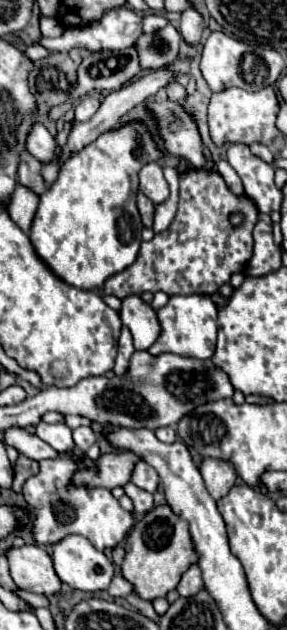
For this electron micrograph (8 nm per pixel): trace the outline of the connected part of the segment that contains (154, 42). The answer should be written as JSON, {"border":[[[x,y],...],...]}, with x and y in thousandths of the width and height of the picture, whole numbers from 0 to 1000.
{"border":[[[578,40],[564,49],[537,56],[495,56],[474,65],[495,110],[592,106],[599,97],[620,90],[620,71],[627,71],[627,52],[599,40]]]}

